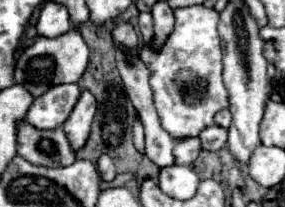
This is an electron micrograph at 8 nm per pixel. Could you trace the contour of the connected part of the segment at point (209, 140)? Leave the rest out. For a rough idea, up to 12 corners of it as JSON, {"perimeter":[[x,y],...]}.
{"perimeter":[[221,126],[199,134],[203,150],[219,152],[227,142]]}

